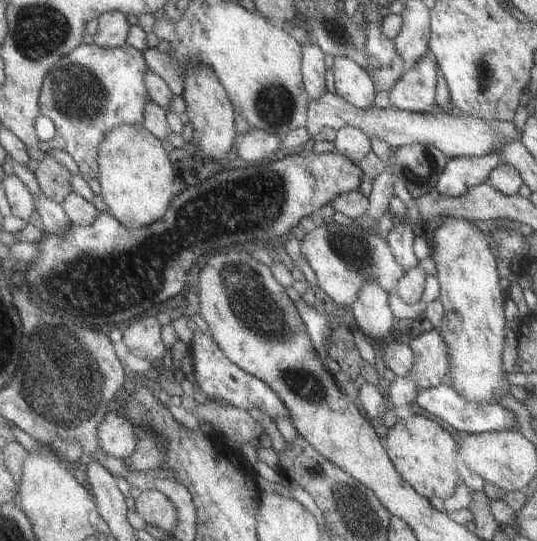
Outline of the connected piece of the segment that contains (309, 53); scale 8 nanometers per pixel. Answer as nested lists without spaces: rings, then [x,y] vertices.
[[[313,42],[301,43],[303,53],[303,83],[308,97],[321,97],[325,91],[325,63],[323,51]]]

